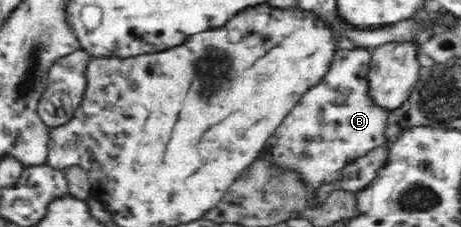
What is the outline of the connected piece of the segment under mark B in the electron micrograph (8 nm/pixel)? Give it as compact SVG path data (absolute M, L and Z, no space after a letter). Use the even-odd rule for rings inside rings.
M337 49L333 60L328 65L324 75L301 96L299 102L285 115L275 134L270 136L263 150L271 156L268 160L279 164L282 168L295 169L299 177L309 183L313 190L319 185L338 179L343 168L359 156L365 156L370 150L387 144L385 132L389 126L390 112L387 107L375 104L369 83L369 68L371 54L367 49L344 50Z

